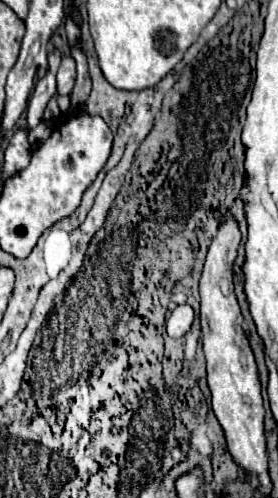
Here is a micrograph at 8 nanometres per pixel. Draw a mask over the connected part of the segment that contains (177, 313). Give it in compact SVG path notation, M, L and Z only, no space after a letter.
M189 304L177 306L167 320L167 334L173 336L173 338L179 338L179 336L187 334L191 324L193 324L193 318L195 318L195 312Z

